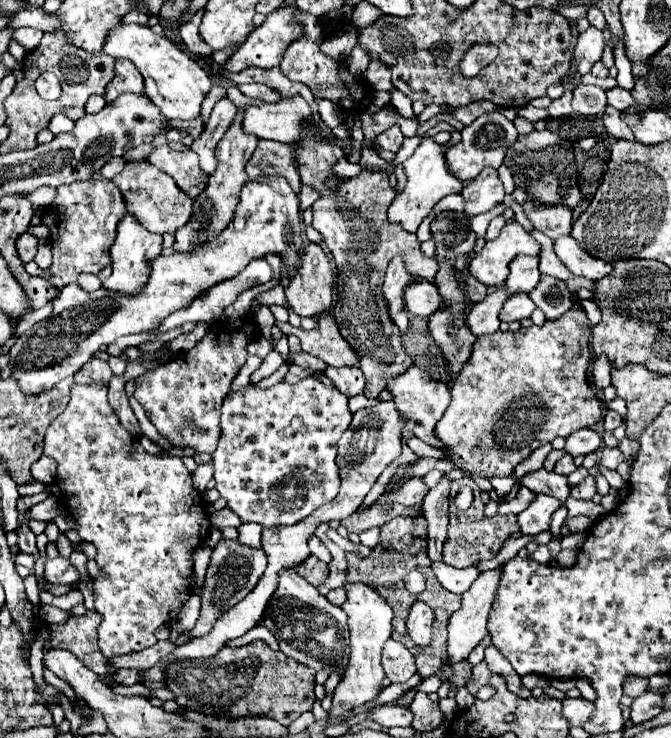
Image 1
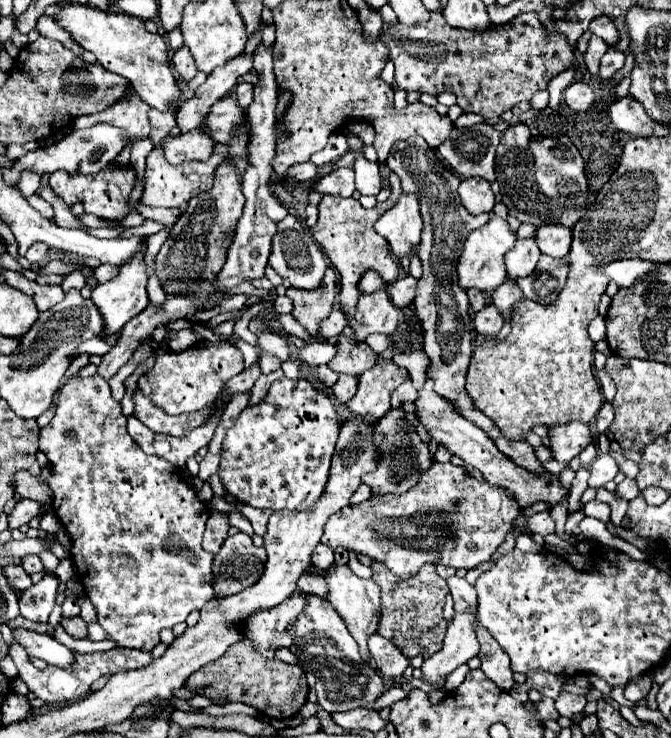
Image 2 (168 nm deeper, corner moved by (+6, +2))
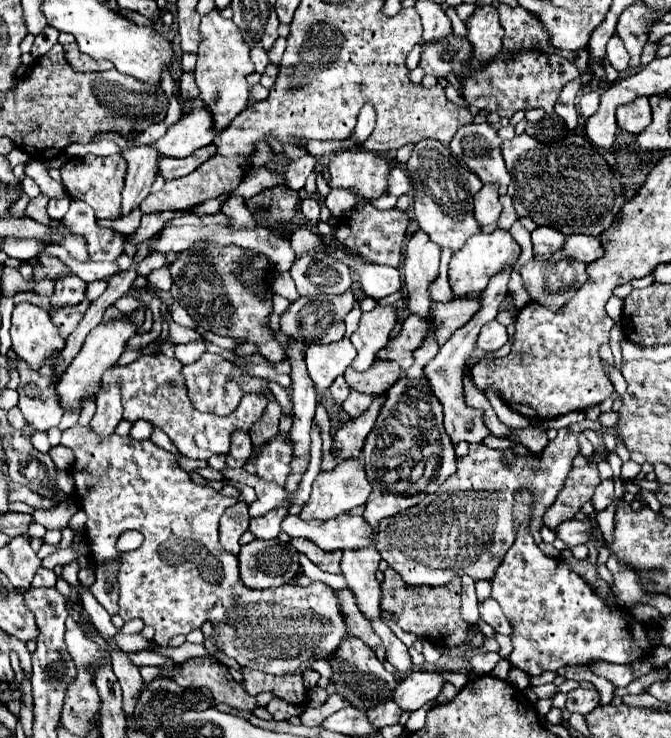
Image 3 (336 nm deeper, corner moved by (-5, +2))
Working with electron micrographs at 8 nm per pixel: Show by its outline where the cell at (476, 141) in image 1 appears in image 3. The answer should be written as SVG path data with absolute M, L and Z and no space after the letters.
M489 123L461 127L449 143L449 149L463 167L479 175L483 183L497 183L499 193L507 193L511 175L505 169L501 155L503 139Z

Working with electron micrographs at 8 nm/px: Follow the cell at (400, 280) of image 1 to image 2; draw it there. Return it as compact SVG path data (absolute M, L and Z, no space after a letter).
M376 291L376 295L362 295L356 305L356 315L348 323L356 335L356 343L364 343L364 339L372 333L394 333L398 327L400 311L388 301L386 291Z

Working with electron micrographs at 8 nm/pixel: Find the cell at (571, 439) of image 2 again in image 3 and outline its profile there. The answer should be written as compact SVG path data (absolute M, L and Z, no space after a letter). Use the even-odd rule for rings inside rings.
M559 429L557 437L553 441L549 441L549 445L545 447L545 451L539 457L521 457L515 455L511 449L505 451L497 451L497 449L489 449L483 443L479 445L471 445L469 453L465 457L457 459L457 471L441 485L439 491L427 495L421 503L417 503L415 507L393 515L391 519L383 519L383 523L379 523L379 529L373 529L363 517L355 517L355 515L339 515L335 519L329 521L303 521L295 515L287 515L281 523L281 529L289 535L289 537L303 537L309 539L313 543L317 543L321 549L325 551L335 551L335 549L357 549L357 547L369 547L371 543L375 543L375 549L379 551L381 559L385 559L389 563L391 569L395 569L405 583L409 585L445 585L449 583L453 577L461 577L461 575L469 575L475 581L479 579L493 579L495 569L499 567L499 563L503 561L505 553L509 551L511 543L513 543L513 503L515 503L515 495L517 493L531 493L533 497L533 511L531 511L531 523L529 523L529 531L535 539L535 543L541 543L541 527L543 527L543 513L547 511L547 507L553 505L557 493L563 487L563 479L567 477L571 463L575 459L575 455L579 453L579 433L565 429ZM501 457L511 461L513 467L505 467L501 465Z

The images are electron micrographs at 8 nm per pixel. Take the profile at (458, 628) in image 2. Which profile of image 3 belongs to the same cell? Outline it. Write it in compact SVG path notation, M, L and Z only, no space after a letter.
M413 671L409 673L393 693L393 699L403 711L415 711L427 701L437 699L447 681L433 671Z

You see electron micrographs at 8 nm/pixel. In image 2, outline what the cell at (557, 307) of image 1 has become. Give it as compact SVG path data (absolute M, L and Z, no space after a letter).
M542 255L534 275L518 279L518 287L522 289L526 299L538 303L552 303L562 291L566 277L568 263L564 263L562 259L548 259L548 255Z

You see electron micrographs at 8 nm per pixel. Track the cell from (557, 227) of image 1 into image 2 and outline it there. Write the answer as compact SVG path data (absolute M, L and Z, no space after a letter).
M550 225L550 227L540 227L536 231L538 237L538 247L544 255L550 257L566 257L570 253L572 245L572 231L560 225Z

